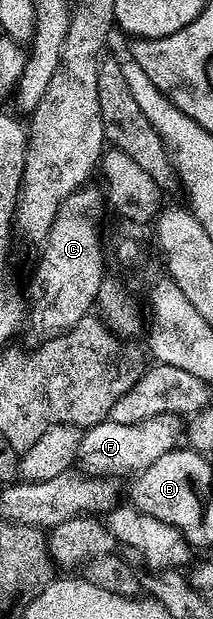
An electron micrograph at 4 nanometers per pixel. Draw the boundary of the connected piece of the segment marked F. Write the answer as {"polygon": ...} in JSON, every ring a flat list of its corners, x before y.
{"polygon":[[155,415,140,423,95,423,81,434,79,462,84,463,85,472,100,477,117,477,116,475,124,475,127,471,139,473,154,465,162,453,177,450,181,439,182,419,178,415]]}

